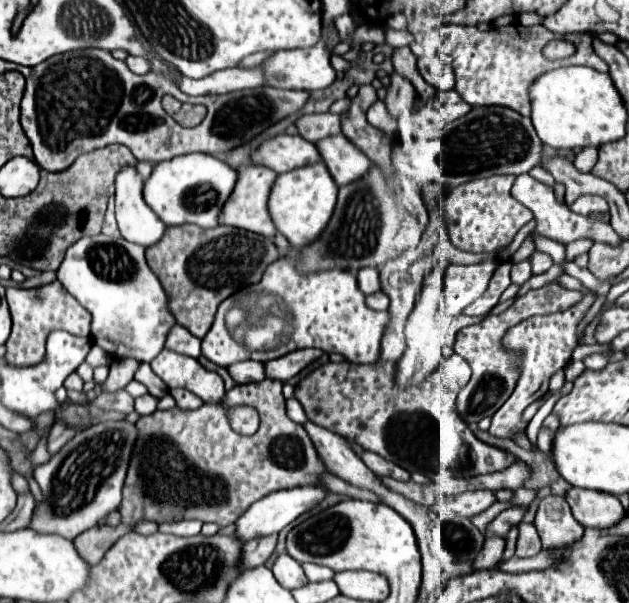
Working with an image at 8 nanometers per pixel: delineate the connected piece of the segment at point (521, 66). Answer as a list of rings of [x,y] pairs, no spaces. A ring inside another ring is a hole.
[[[442,24],[436,30],[424,34],[424,50],[426,54],[440,56],[442,62],[450,64],[456,74],[454,90],[472,106],[490,106],[500,104],[512,110],[518,110],[522,116],[530,116],[530,82],[540,78],[542,74],[564,68],[564,66],[590,66],[598,72],[608,72],[608,64],[592,52],[592,36],[588,32],[574,34],[552,34],[546,26],[522,26],[510,24],[502,28],[478,30],[476,26],[456,26]],[[566,38],[576,44],[576,54],[566,60],[550,62],[542,56],[542,46],[548,40]]]

